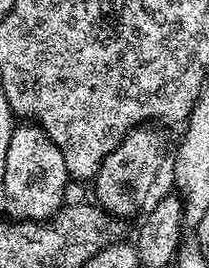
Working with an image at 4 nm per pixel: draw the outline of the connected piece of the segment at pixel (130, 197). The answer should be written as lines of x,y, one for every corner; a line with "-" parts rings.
143,125
129,131
120,141
120,145
116,145
112,153
108,153
92,180
95,195
93,198
97,206
111,217
134,215
138,210
141,212
146,194
153,189
154,182
158,179
158,170
162,167
162,139
152,128
153,126

